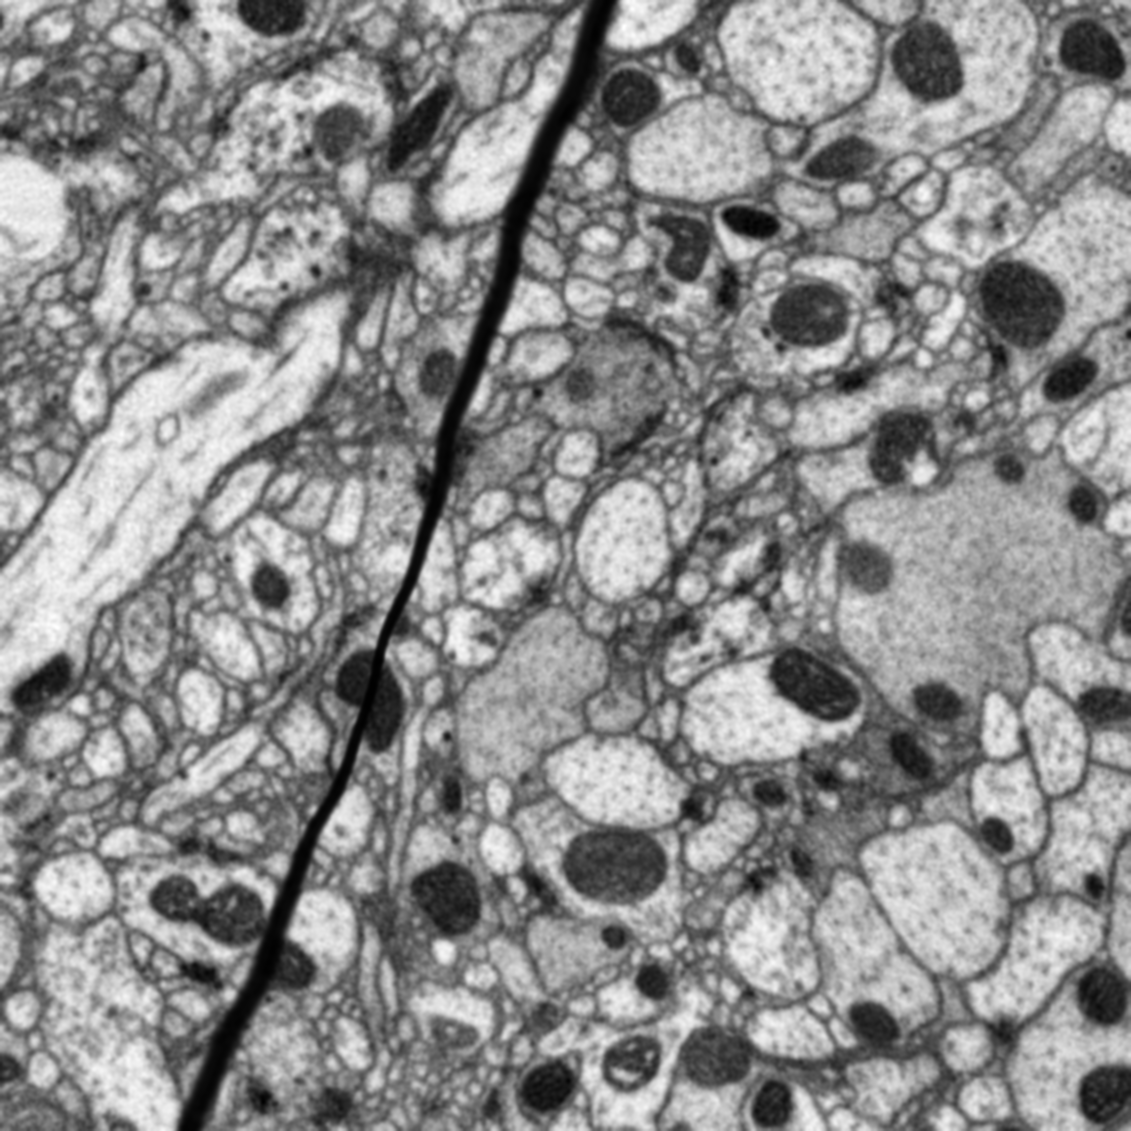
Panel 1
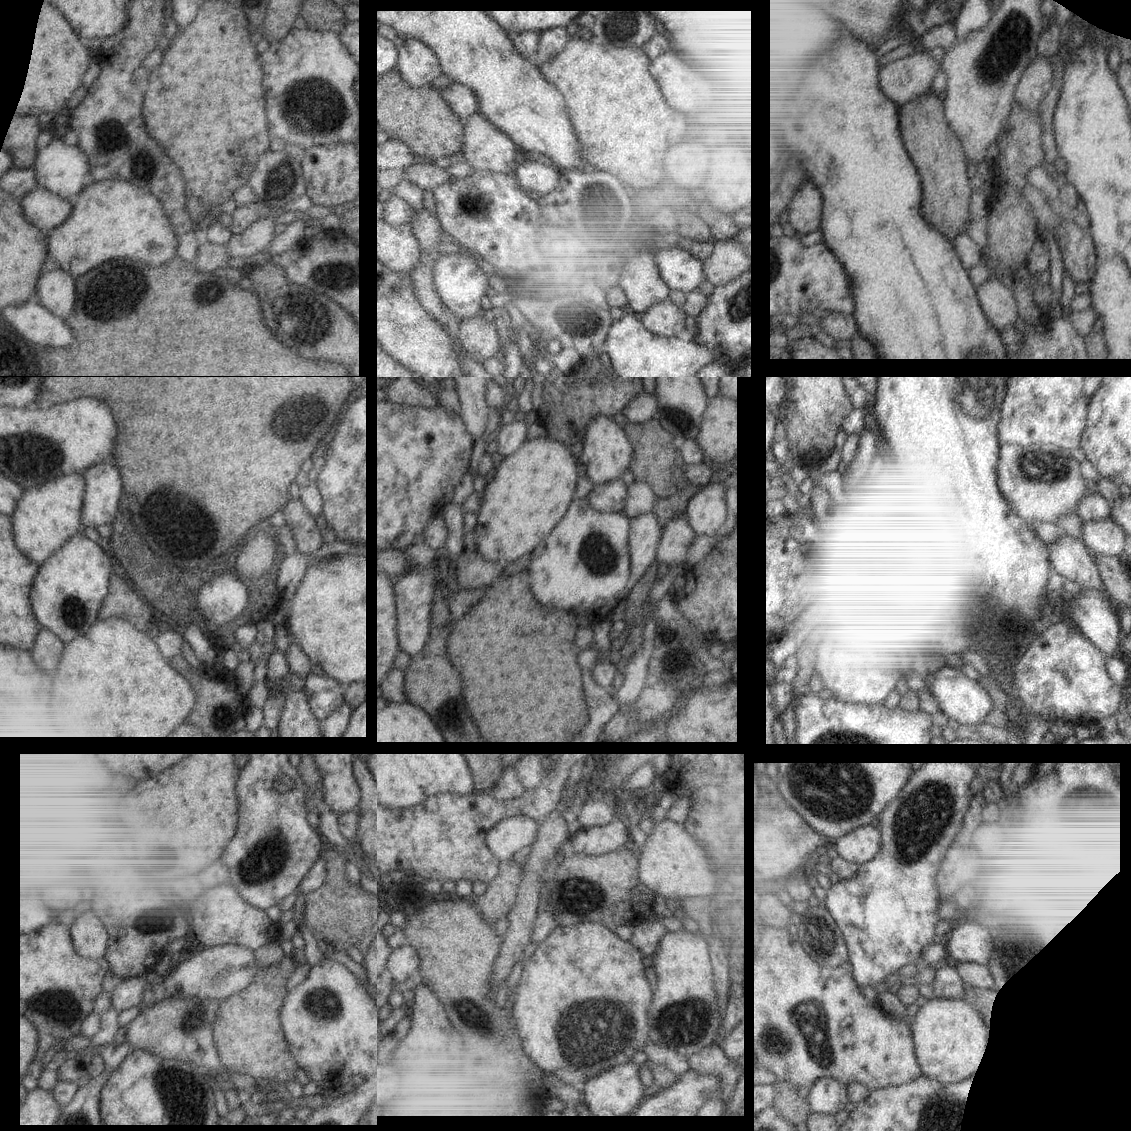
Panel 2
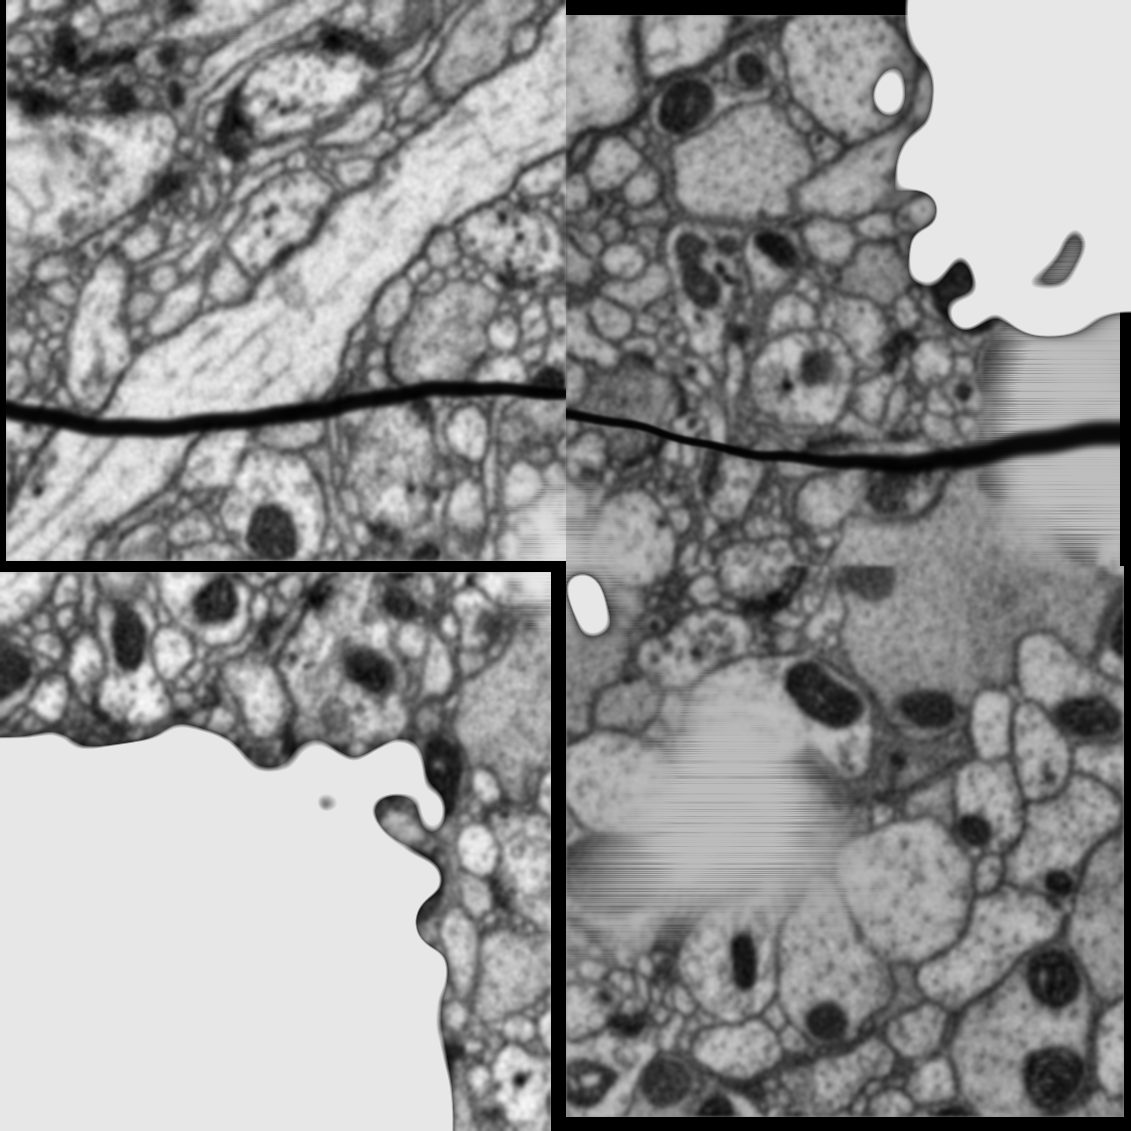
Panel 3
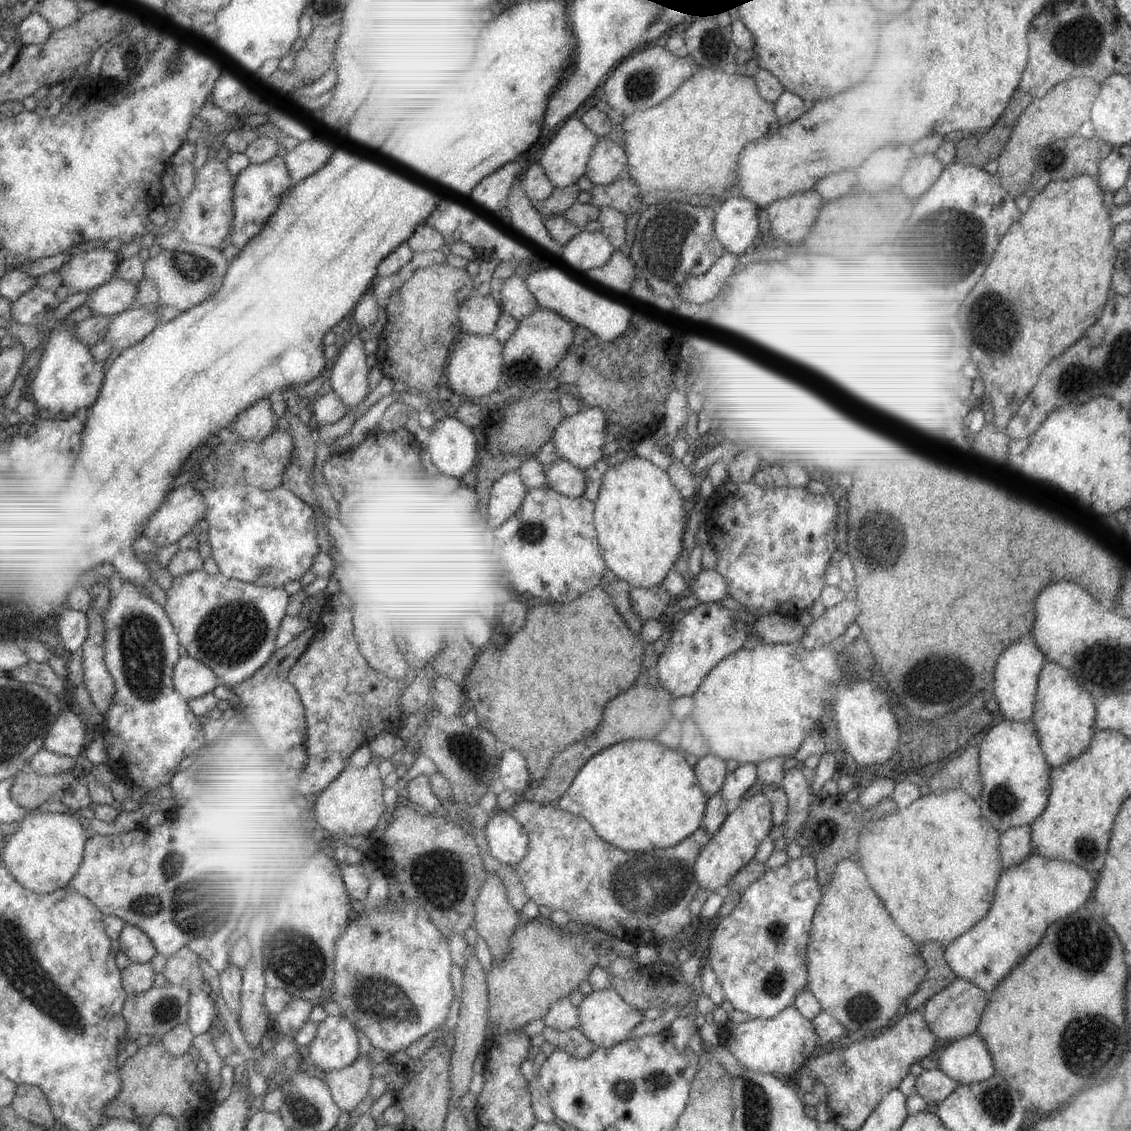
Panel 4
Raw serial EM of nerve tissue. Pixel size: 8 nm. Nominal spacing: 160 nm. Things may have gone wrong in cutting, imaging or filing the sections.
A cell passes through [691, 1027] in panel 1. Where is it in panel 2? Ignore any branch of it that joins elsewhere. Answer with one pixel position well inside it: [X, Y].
[334, 1029]

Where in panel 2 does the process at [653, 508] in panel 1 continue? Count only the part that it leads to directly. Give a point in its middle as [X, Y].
[531, 494]

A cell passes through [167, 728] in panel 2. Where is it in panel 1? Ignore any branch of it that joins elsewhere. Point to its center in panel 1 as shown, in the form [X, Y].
[940, 895]

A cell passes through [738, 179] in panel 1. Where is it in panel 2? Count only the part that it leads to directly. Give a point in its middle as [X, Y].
[623, 129]

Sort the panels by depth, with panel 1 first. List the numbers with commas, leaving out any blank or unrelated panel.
1, 3, 4, 2

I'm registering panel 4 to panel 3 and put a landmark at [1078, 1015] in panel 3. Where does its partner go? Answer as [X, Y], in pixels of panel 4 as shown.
[1123, 986]

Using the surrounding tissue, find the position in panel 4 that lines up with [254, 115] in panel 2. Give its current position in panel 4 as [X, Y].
[991, 272]

